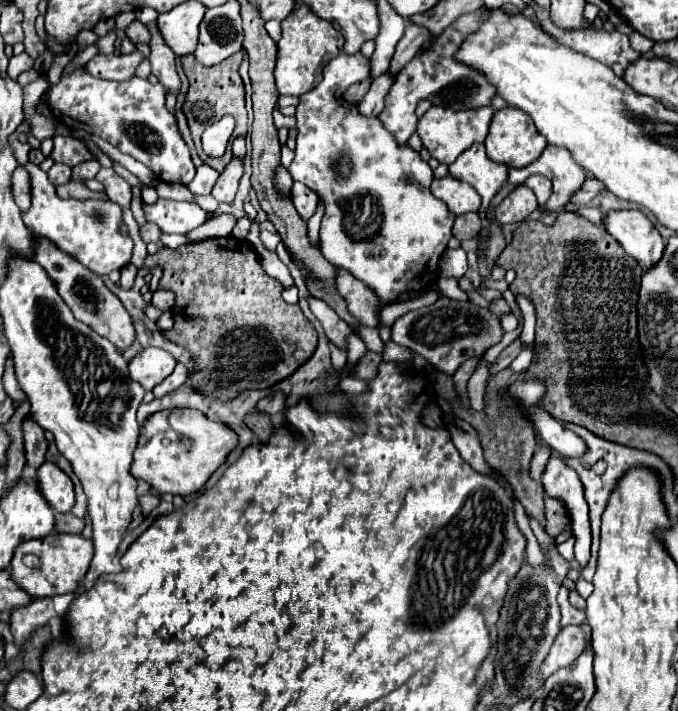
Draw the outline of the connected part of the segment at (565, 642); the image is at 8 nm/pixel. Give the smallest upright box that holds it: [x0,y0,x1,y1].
[541,625,591,679]

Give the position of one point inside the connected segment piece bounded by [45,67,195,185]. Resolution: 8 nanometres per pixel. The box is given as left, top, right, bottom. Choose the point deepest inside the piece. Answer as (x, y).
(131, 115)

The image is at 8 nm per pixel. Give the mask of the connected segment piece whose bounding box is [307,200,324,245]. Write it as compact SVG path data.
M320 200L316 209L315 214L307 222L308 237L313 245L319 242L319 229L322 217L324 215L324 205Z

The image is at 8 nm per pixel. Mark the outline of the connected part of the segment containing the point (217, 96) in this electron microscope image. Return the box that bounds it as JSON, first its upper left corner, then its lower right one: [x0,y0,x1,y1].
[181,57,247,173]

